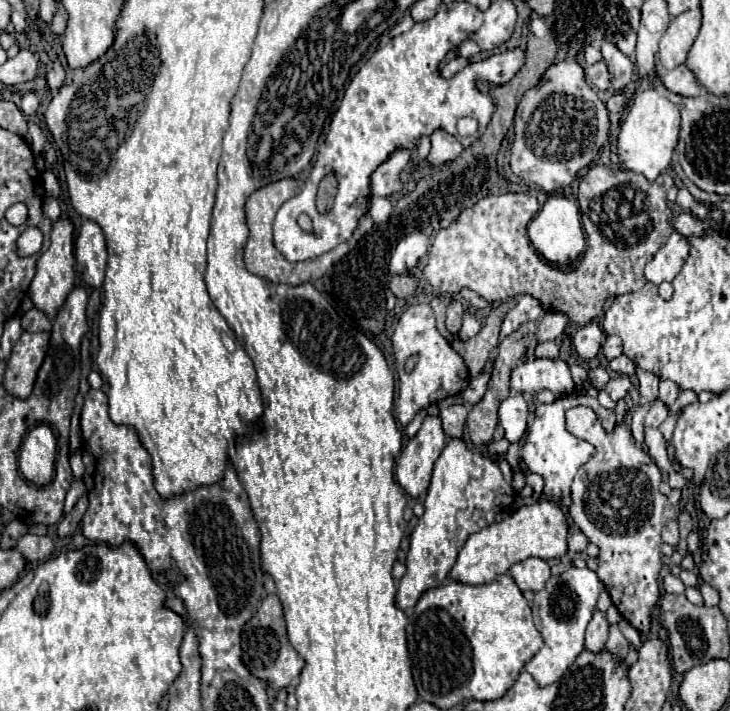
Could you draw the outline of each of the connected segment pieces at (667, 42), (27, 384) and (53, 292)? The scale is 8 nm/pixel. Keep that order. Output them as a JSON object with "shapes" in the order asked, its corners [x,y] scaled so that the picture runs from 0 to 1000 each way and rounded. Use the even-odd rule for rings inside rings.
{"shapes":[[[[947,13],[927,21],[903,60],[903,86],[911,97],[925,97],[938,89],[941,75],[960,38],[960,13]]],[[[32,468],[18,485],[15,502],[10,505],[10,519],[4,527],[4,544],[21,558],[40,558],[51,522],[64,496],[67,471],[64,468]]],[[[81,308],[73,316],[70,347],[53,361],[51,384],[48,384],[42,404],[40,404],[40,415],[42,415],[45,429],[51,435],[56,435],[62,443],[67,443],[70,449],[78,443],[78,435],[89,426],[89,418],[100,406],[100,395],[103,395],[100,370],[103,370],[103,361],[100,361],[100,314],[95,308]]]]}

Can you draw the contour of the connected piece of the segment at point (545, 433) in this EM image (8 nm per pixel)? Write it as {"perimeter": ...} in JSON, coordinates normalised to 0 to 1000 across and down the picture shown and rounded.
{"perimeter":[[[771,556],[771,558],[763,558],[758,567],[736,567],[733,572],[733,581],[730,581],[730,592],[725,598],[725,606],[722,606],[722,615],[719,615],[719,623],[700,623],[692,646],[695,651],[700,654],[700,660],[705,662],[705,657],[711,657],[714,651],[719,654],[719,662],[727,662],[727,665],[738,665],[744,674],[747,674],[747,699],[749,702],[758,702],[758,705],[766,705],[766,702],[777,702],[779,699],[779,688],[782,688],[782,679],[785,679],[785,671],[790,665],[790,660],[796,654],[801,654],[801,648],[807,648],[815,637],[812,626],[807,626],[804,620],[796,620],[793,615],[785,615],[777,603],[774,603],[774,578],[782,575],[782,572],[790,572],[790,570],[804,570],[810,572],[823,598],[829,603],[840,603],[842,601],[842,578],[834,578],[829,572],[821,570],[818,558],[807,558],[807,556]]]}

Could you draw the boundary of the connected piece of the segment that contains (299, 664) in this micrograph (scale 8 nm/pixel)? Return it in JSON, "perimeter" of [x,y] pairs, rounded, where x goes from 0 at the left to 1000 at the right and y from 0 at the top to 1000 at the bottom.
{"perimeter":[[[366,837],[358,845],[358,854],[352,857],[352,862],[336,876],[333,890],[330,890],[330,913],[333,913],[333,932],[338,935],[338,941],[352,955],[363,958],[371,969],[393,966],[404,952],[410,952],[418,935],[418,930],[393,902],[388,857],[385,857],[385,845],[379,837]]]}

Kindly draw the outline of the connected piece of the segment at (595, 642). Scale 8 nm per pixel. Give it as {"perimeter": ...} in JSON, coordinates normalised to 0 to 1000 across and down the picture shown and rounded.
{"perimeter":[[[815,859],[812,871],[804,879],[804,893],[801,893],[801,913],[818,918],[829,910],[832,902],[832,890],[834,890],[834,876],[826,859]]]}

